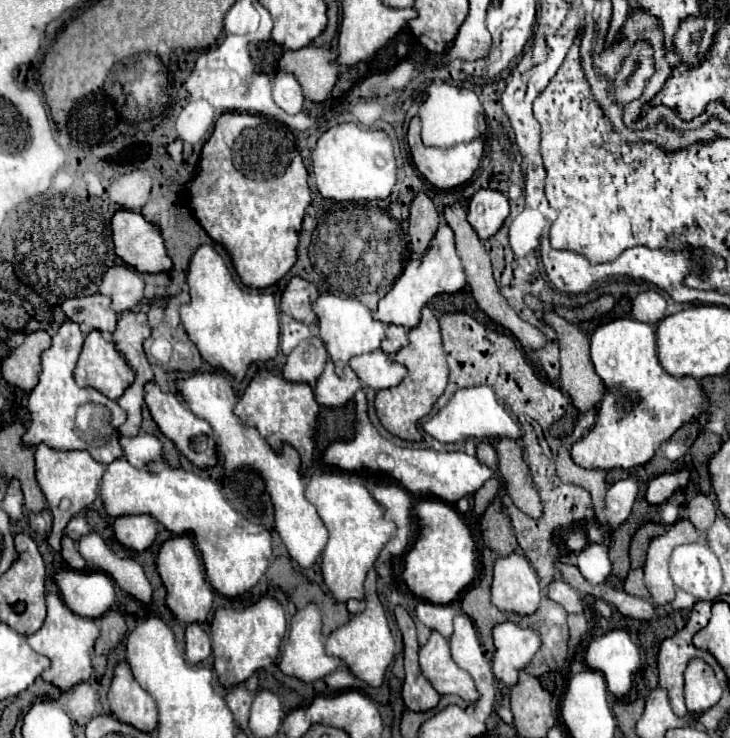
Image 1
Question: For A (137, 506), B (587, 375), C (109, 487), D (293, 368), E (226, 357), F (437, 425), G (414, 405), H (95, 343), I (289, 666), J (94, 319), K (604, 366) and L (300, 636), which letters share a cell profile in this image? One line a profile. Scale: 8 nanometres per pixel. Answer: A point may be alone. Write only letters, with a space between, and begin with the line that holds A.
A C
B
D
E
F
G
H
I L
J
K

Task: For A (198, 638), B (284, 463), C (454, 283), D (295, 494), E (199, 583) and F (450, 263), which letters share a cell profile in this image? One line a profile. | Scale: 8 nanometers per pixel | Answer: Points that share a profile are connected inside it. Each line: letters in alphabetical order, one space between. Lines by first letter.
A
B D
C F
E

